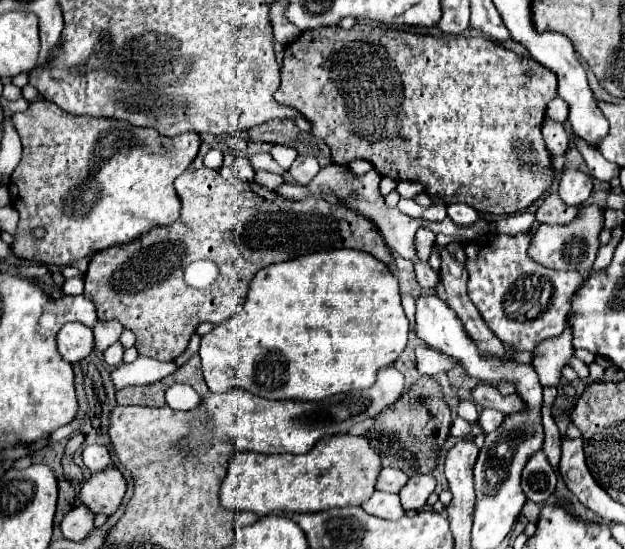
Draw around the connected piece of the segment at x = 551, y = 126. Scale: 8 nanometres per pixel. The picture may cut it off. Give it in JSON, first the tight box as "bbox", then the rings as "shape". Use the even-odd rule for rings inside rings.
{"bbox":[542,120,568,156],"shape":[[[544,120],[542,124],[542,136],[544,136],[544,142],[546,142],[546,148],[552,156],[560,156],[560,154],[566,154],[568,150],[568,132],[566,128],[560,124],[560,122],[554,122],[554,120]]]}

